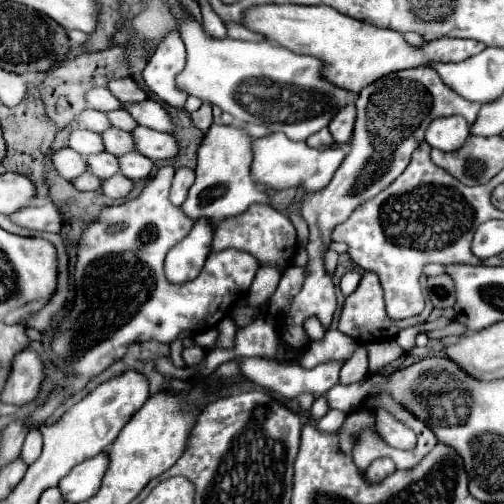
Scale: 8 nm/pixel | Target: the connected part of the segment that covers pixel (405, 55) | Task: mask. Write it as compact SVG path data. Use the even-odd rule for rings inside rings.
M257 5L245 11L245 21L241 21L241 25L285 49L291 49L293 53L317 57L323 61L323 79L351 93L359 93L365 85L393 71L419 67L427 61L459 63L485 49L483 43L473 39L435 39L425 43L421 49L415 49L405 43L401 33L351 19L339 11L333 11L333 7Z

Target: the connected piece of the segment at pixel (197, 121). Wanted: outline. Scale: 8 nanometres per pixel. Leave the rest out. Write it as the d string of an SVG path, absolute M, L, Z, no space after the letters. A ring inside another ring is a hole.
M203 103L195 113L191 113L191 119L193 119L193 125L205 133L211 127L211 123L213 123L211 105L209 103Z

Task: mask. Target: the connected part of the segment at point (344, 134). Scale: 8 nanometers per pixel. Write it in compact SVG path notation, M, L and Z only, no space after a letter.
M349 103L343 109L339 109L339 113L335 113L333 121L329 123L329 131L335 139L335 143L347 143L351 139L351 131L353 131L353 123L355 123L355 105Z

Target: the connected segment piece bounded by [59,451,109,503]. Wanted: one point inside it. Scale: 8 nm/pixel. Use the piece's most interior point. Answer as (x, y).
(84, 481)

